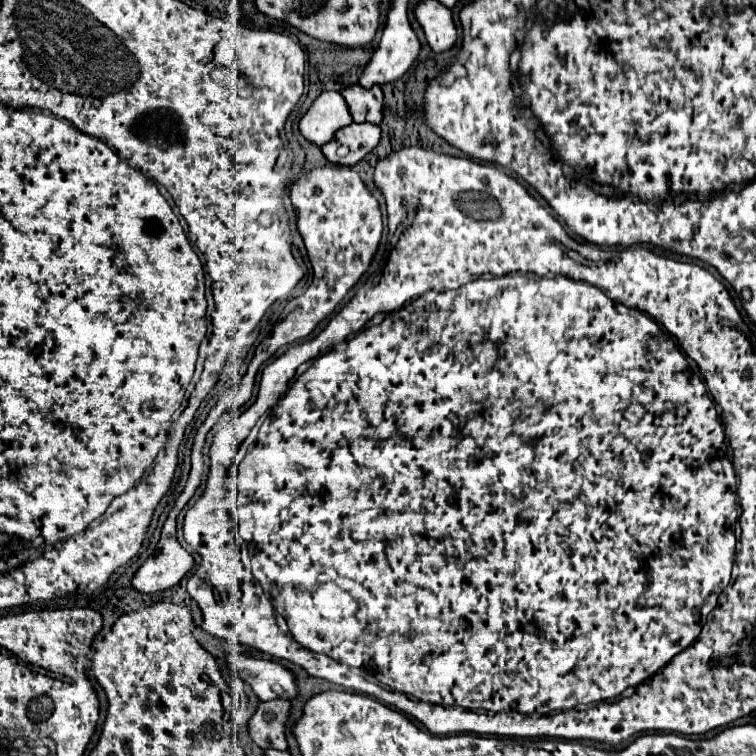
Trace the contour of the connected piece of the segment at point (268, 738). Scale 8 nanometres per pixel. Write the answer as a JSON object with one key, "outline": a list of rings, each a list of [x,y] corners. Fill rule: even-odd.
{"outline":[[[270,700],[260,702],[256,714],[250,718],[248,732],[250,738],[264,750],[288,750],[288,742],[284,736],[286,722],[290,716],[290,702],[286,700]]]}

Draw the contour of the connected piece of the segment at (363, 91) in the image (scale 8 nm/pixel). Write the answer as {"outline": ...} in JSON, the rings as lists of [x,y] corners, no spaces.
{"outline":[[[360,84],[348,86],[340,92],[350,108],[354,122],[382,124],[384,120],[384,92],[380,86],[362,88]]]}

